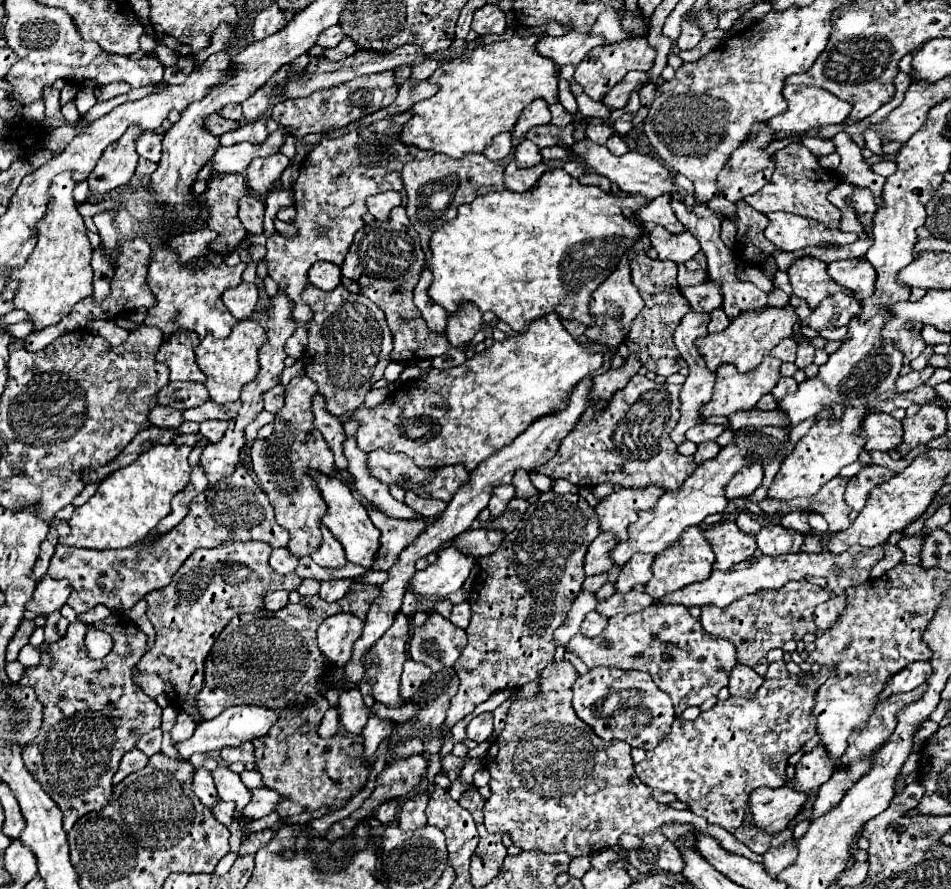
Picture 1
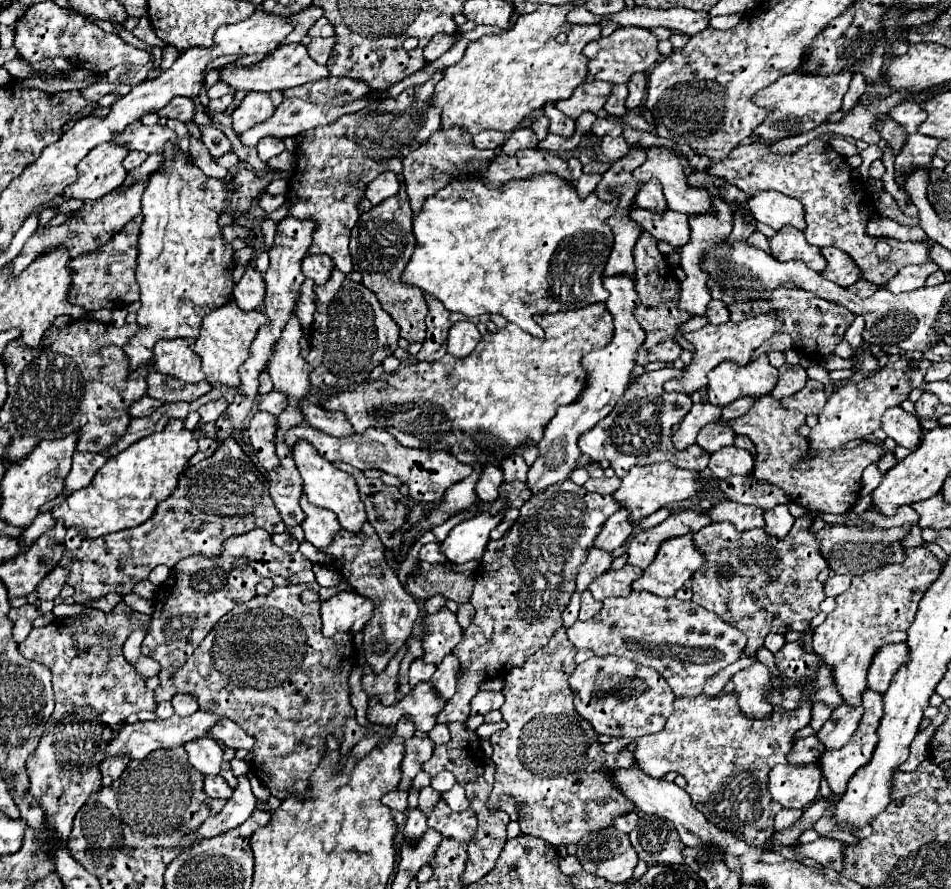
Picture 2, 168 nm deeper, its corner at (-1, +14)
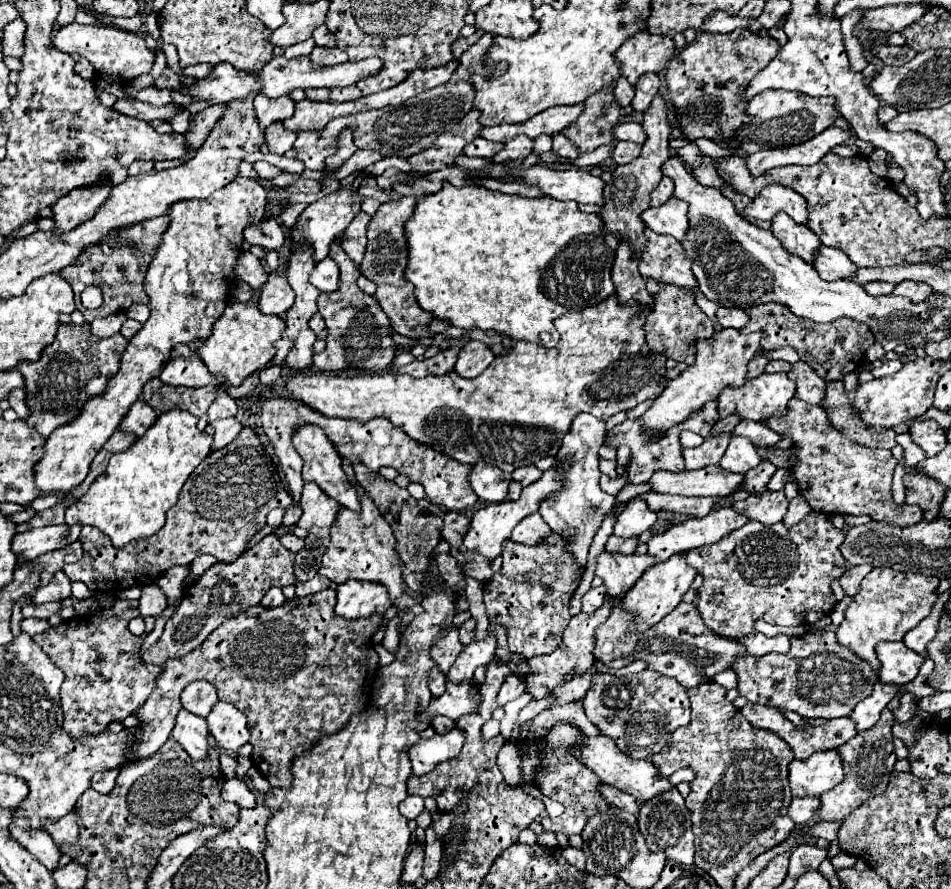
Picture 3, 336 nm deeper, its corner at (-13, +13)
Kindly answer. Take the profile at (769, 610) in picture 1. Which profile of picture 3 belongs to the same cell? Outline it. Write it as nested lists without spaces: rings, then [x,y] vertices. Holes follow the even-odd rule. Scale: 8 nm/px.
[[[819,512],[807,514],[801,524],[791,528],[785,528],[781,522],[763,526],[755,520],[749,520],[743,528],[731,532],[723,540],[687,552],[687,564],[695,566],[695,570],[703,576],[703,584],[699,586],[697,598],[691,604],[697,606],[699,616],[709,630],[727,638],[741,638],[751,634],[757,618],[777,626],[811,626],[827,616],[837,604],[829,584],[841,578],[845,572],[845,558],[839,550],[843,538],[843,530],[837,530],[831,524],[831,518]]]

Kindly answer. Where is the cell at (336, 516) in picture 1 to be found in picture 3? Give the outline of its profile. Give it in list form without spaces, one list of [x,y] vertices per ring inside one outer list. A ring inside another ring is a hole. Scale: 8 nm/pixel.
[[[307,424],[307,426],[299,426],[299,430],[293,436],[293,446],[299,452],[299,456],[303,458],[303,480],[305,482],[315,482],[327,496],[335,498],[341,506],[351,508],[351,510],[359,510],[359,498],[355,488],[347,482],[347,476],[341,468],[341,456],[337,454],[337,450],[331,446],[331,440],[325,436],[325,432],[315,426],[315,424]]]

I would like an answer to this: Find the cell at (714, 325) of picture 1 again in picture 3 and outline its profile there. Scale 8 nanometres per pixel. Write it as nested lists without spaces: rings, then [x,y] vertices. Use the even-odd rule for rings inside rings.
[[[719,308],[717,310],[717,322],[723,326],[723,328],[735,328],[735,330],[741,330],[745,324],[747,324],[747,312],[741,310],[741,308]]]

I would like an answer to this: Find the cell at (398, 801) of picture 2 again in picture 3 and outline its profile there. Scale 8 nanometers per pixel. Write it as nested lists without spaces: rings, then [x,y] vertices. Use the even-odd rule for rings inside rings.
[[[407,796],[401,804],[399,804],[399,812],[407,818],[407,820],[415,820],[421,812],[423,812],[425,804],[423,804],[423,798],[419,796]]]

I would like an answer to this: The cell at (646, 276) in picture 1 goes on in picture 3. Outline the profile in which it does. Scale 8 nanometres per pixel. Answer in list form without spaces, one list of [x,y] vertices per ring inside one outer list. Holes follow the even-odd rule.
[[[649,278],[647,290],[653,298],[653,310],[645,322],[645,336],[649,348],[667,354],[675,362],[685,362],[687,366],[691,366],[695,362],[695,342],[713,336],[713,322],[701,312],[701,308],[695,304],[693,294],[685,288],[659,284]]]

